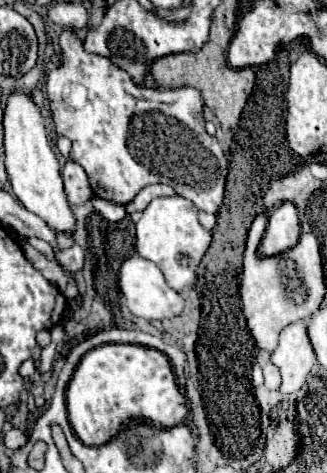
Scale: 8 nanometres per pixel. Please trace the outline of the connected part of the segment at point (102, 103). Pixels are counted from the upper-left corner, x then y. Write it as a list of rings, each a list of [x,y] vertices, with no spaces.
[[[72,29],[62,31],[60,47],[62,47],[62,65],[58,69],[50,71],[48,81],[46,81],[48,99],[50,99],[50,111],[52,111],[52,119],[54,119],[54,125],[56,125],[56,133],[64,135],[64,137],[68,137],[72,141],[72,151],[68,155],[68,161],[78,163],[86,171],[94,195],[98,199],[112,201],[116,205],[128,205],[142,187],[148,187],[148,185],[154,185],[154,183],[166,183],[170,187],[174,187],[178,191],[178,195],[190,199],[198,209],[216,215],[220,205],[222,205],[222,197],[224,197],[224,183],[226,183],[226,173],[228,173],[228,161],[226,161],[226,157],[224,157],[216,137],[210,137],[206,133],[206,127],[204,127],[204,123],[206,123],[204,121],[204,99],[202,99],[200,91],[194,89],[194,87],[176,87],[176,89],[172,89],[172,87],[138,85],[138,83],[134,83],[134,79],[130,79],[130,75],[126,75],[126,71],[122,71],[120,67],[114,67],[114,63],[110,63],[110,59],[106,59],[102,55],[86,53],[84,45],[82,45],[82,39]]]

